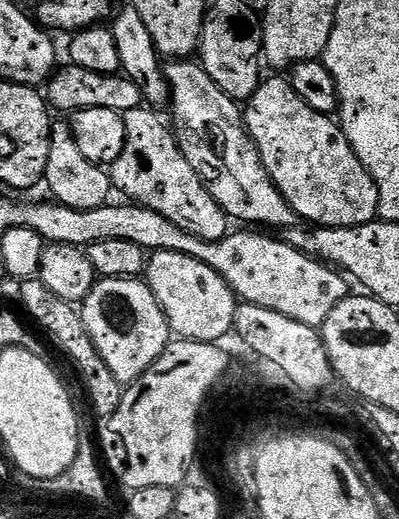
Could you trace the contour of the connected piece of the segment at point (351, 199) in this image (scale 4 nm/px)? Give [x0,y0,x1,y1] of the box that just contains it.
[244,75,380,229]

